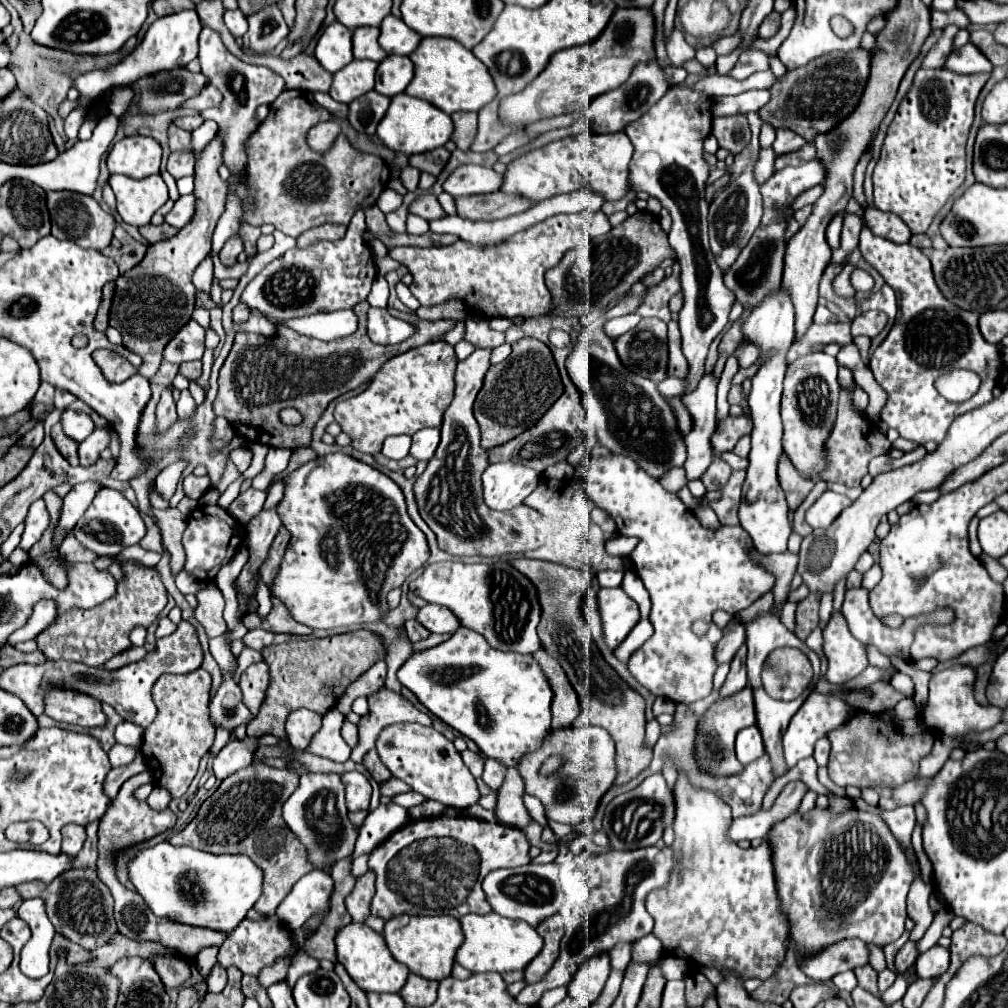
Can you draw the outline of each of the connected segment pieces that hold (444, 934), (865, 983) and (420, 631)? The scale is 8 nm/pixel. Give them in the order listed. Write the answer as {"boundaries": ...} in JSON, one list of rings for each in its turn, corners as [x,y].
{"boundaries":[[[[399,915],[391,917],[383,927],[383,939],[391,955],[409,967],[411,973],[431,981],[441,981],[451,975],[455,963],[455,949],[463,943],[459,919],[451,915]]],[[[865,965],[865,967],[855,969],[855,975],[859,979],[859,987],[863,987],[869,993],[879,995],[879,989],[877,989],[877,971],[871,965]]],[[[413,619],[411,621],[405,621],[405,631],[407,631],[407,637],[411,639],[411,643],[415,641],[421,641],[421,639],[427,639],[429,637],[429,631],[423,629],[423,625],[415,623]]]]}

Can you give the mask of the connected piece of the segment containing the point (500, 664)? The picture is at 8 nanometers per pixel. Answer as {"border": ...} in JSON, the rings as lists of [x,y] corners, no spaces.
{"border":[[[461,627],[445,643],[413,653],[397,677],[435,717],[475,741],[485,757],[505,767],[505,779],[497,789],[493,813],[499,823],[523,829],[531,817],[523,805],[525,787],[517,767],[527,753],[541,747],[551,731],[551,687],[535,659],[491,649],[485,637]]]}

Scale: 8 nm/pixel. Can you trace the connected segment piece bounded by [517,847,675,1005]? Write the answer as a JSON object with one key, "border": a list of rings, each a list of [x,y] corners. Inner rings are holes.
{"border":[[[645,847],[645,849],[635,849],[635,851],[615,851],[615,849],[611,849],[611,851],[607,851],[607,853],[599,853],[599,855],[591,855],[589,859],[589,865],[591,865],[591,877],[589,877],[589,919],[587,919],[587,927],[581,927],[581,931],[579,933],[573,933],[571,937],[567,935],[567,931],[565,931],[565,935],[563,935],[563,939],[561,939],[561,953],[559,953],[559,957],[557,957],[557,961],[553,963],[553,967],[549,969],[549,973],[539,981],[539,983],[533,983],[533,985],[527,985],[519,995],[517,995],[517,1001],[519,1003],[523,1003],[523,1005],[537,1005],[537,1001],[541,999],[541,995],[545,993],[545,991],[549,991],[549,989],[555,989],[555,987],[561,987],[561,985],[567,985],[569,981],[571,981],[571,977],[575,975],[575,969],[579,969],[579,965],[583,963],[583,961],[587,961],[589,957],[593,957],[593,955],[599,955],[599,953],[607,953],[609,949],[613,949],[617,943],[633,943],[633,941],[637,941],[637,939],[641,939],[641,937],[645,937],[645,935],[649,935],[651,931],[653,931],[653,917],[647,913],[647,909],[645,909],[645,897],[647,897],[647,893],[651,891],[651,889],[657,889],[657,887],[663,887],[665,883],[667,883],[667,877],[669,877],[669,873],[671,873],[671,869],[673,869],[673,863],[675,863],[675,857],[673,857],[673,849],[671,847],[665,847],[665,849],[657,849],[657,847]]]}

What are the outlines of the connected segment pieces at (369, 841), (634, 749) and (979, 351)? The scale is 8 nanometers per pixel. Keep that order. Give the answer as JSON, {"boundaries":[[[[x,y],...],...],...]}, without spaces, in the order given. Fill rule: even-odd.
{"boundaries":[[[[395,803],[379,805],[373,813],[367,815],[367,819],[359,831],[359,837],[357,837],[353,857],[363,855],[363,853],[371,853],[375,849],[375,845],[385,841],[391,833],[401,829],[407,821],[411,821],[407,809],[403,809]]],[[[525,557],[511,559],[509,563],[519,569],[519,573],[529,577],[529,581],[535,585],[537,599],[541,605],[541,621],[537,625],[537,635],[541,639],[543,649],[561,663],[571,687],[579,695],[580,714],[573,726],[590,724],[607,729],[607,733],[615,741],[615,785],[629,783],[651,763],[651,751],[643,749],[645,699],[637,691],[633,691],[621,677],[617,677],[617,671],[603,659],[595,639],[589,633],[583,603],[589,595],[589,583],[593,581],[593,575],[559,563]]],[[[864,226],[859,237],[859,249],[863,257],[885,277],[885,283],[893,287],[899,303],[899,317],[893,329],[871,357],[875,381],[889,393],[881,417],[905,439],[917,441],[919,445],[925,441],[939,443],[957,415],[993,399],[993,387],[1003,371],[999,369],[1003,365],[1001,357],[991,343],[983,341],[977,327],[979,315],[955,309],[955,305],[949,305],[949,301],[939,295],[931,263],[919,247],[913,247],[910,243],[893,243],[873,235]],[[937,315],[939,321],[935,325]],[[951,369],[971,369],[981,377],[981,389],[973,395],[973,399],[951,403],[937,393],[933,385],[935,379]]]]}

